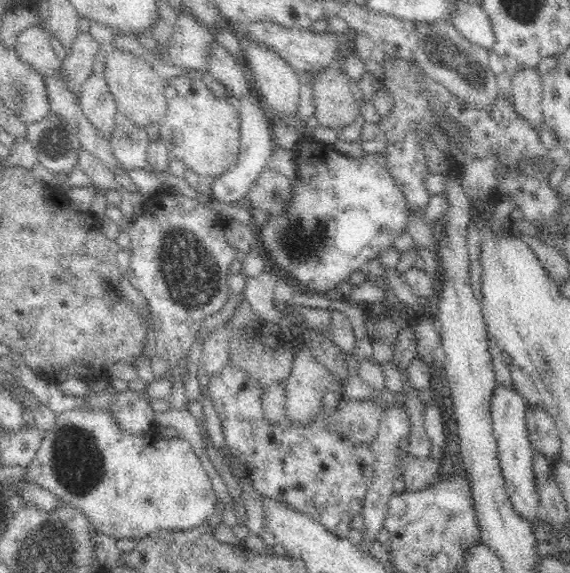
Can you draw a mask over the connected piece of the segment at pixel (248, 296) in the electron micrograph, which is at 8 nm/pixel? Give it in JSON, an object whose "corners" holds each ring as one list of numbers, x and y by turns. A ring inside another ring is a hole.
{"corners":[[267,266,258,277,246,282,243,292,244,299,249,302,253,312,262,320,277,320,279,318,279,314,275,312,275,302,273,302,278,276,273,272]]}

